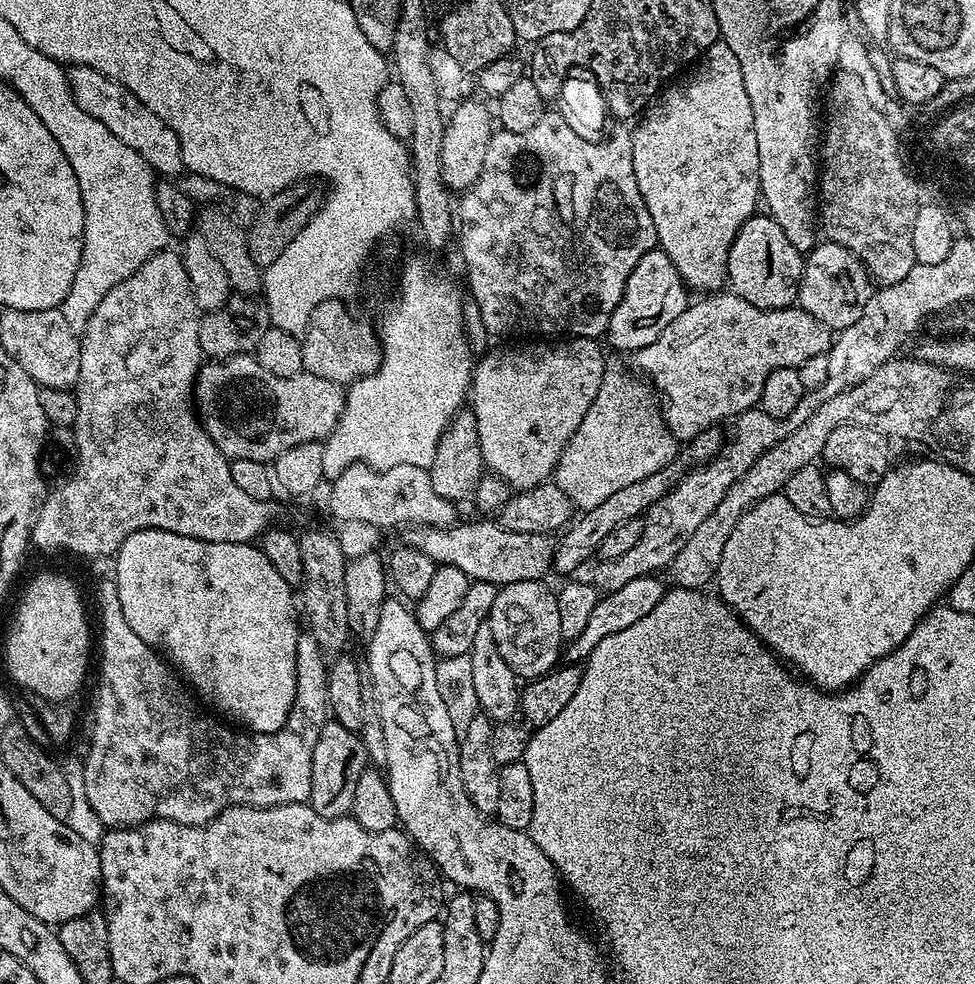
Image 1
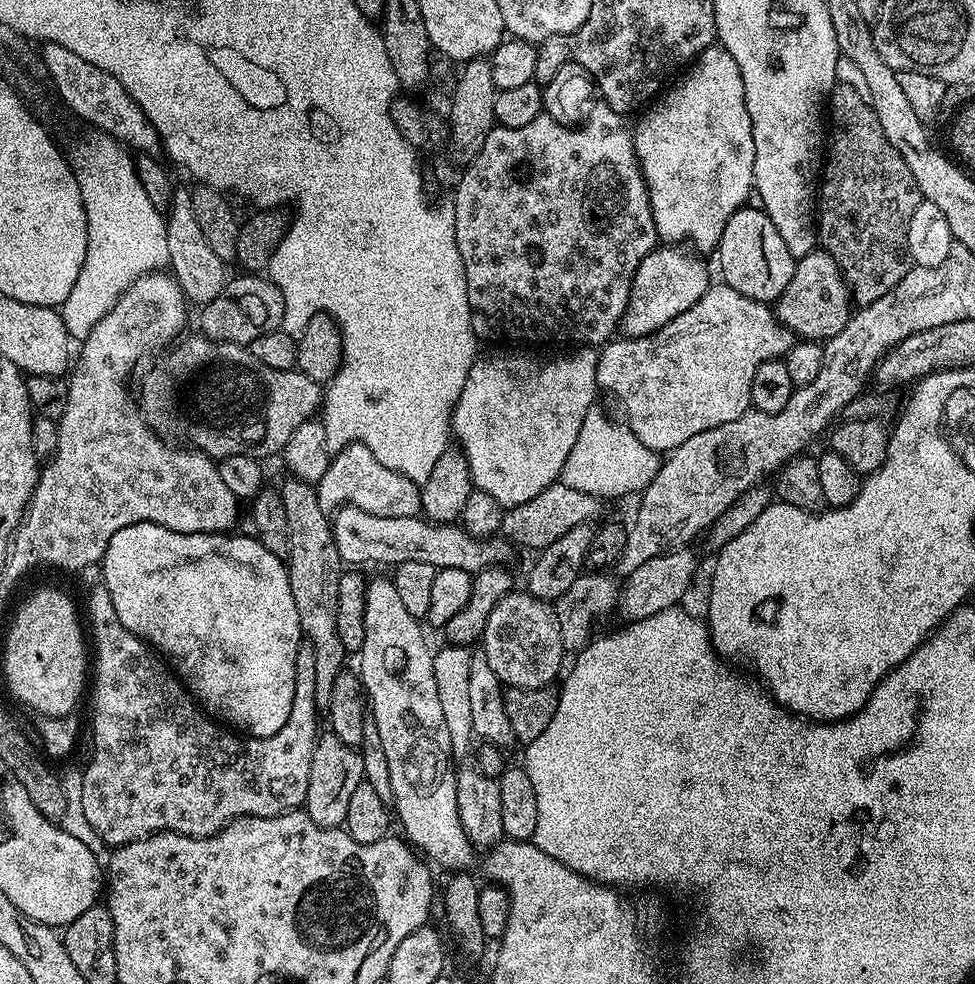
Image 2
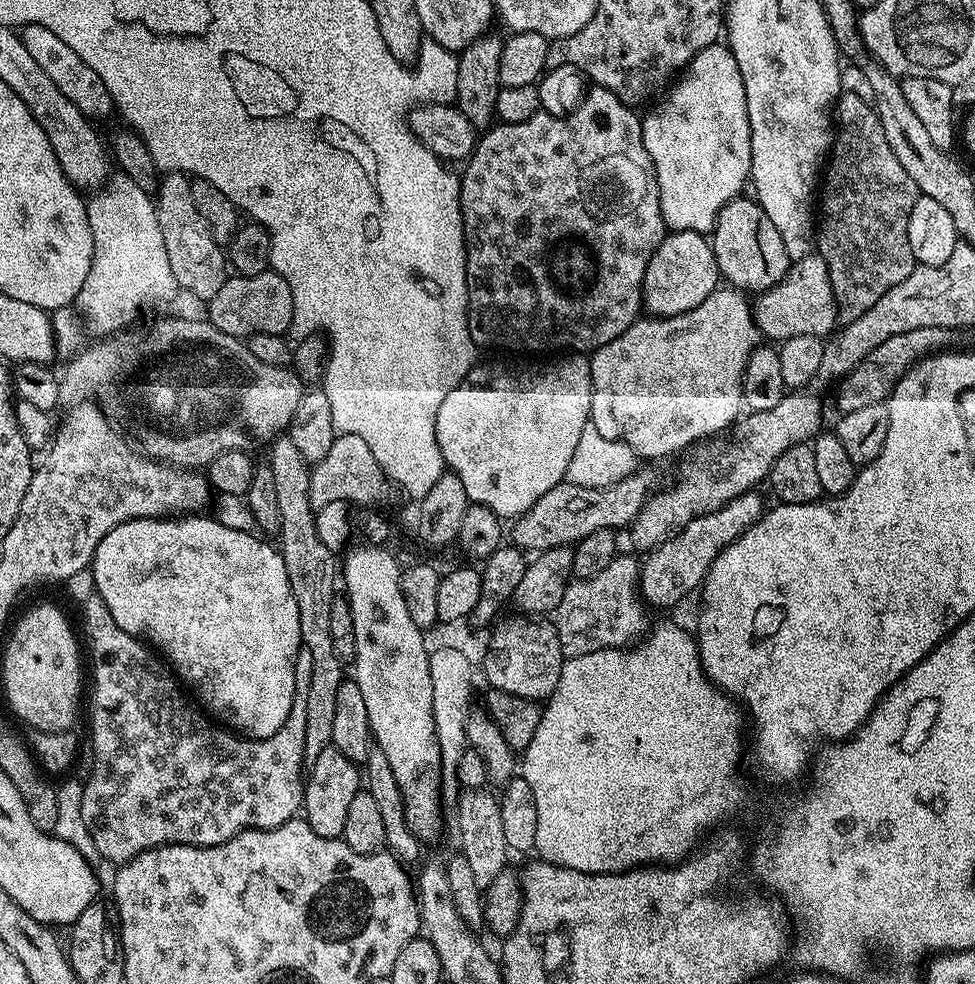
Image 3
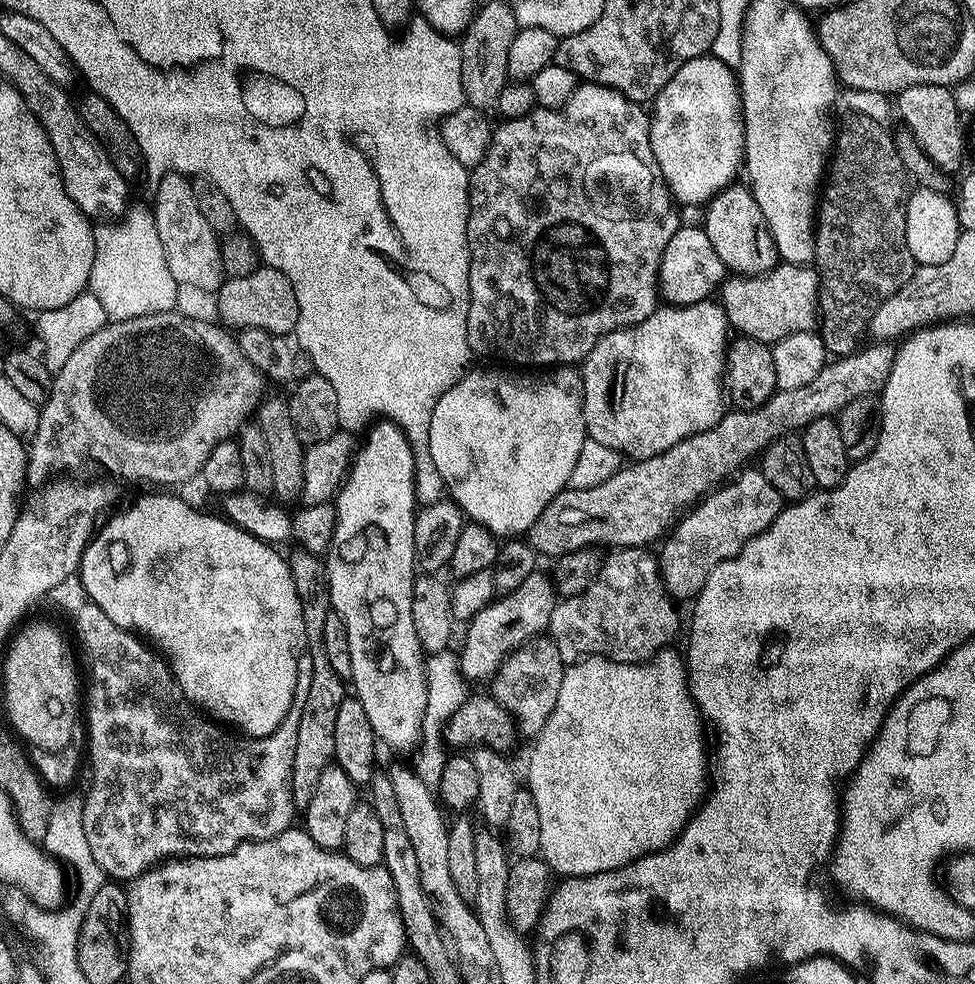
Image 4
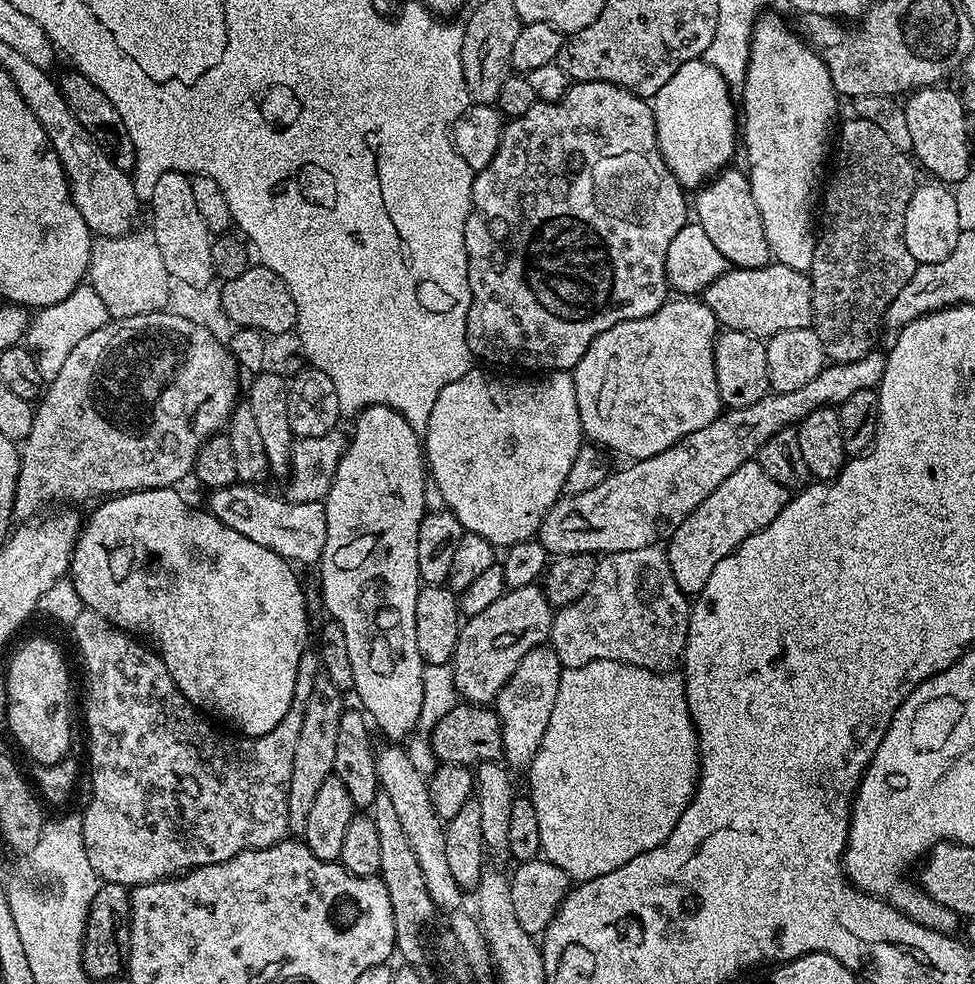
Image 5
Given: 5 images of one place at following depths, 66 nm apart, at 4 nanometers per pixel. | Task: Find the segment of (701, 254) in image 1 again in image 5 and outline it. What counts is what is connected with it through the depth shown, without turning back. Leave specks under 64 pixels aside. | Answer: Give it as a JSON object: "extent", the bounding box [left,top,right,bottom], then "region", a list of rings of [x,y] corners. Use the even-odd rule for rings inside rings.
{"extent":[651,59,738,190],"region":[[[704,59],[691,60],[686,66],[678,66],[674,78],[658,90],[651,101],[656,119],[656,141],[666,166],[685,190],[696,190],[705,182],[717,177],[733,163],[732,155],[738,152],[738,108],[732,105],[730,85]]]}

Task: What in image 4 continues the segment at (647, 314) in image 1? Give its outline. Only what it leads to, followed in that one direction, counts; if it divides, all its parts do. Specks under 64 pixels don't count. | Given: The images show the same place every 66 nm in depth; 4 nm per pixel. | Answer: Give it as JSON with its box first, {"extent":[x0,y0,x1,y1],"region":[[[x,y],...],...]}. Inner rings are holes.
{"extent":[658,226,726,306],"region":[[[682,226],[666,242],[666,250],[660,259],[658,275],[658,292],[664,296],[669,305],[683,306],[697,304],[709,299],[723,285],[726,279],[726,269],[722,258],[714,254],[714,246],[710,246],[710,238],[705,234],[703,227],[688,228]],[[713,291],[713,292],[712,292]]]}

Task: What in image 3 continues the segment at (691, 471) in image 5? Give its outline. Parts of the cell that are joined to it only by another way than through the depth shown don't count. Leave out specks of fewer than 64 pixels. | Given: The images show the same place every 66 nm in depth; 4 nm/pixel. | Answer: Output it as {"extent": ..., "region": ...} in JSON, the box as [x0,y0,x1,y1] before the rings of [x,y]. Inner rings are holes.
{"extent":[511,326,958,554],"region":[[[922,326],[922,330],[906,330],[906,334],[894,334],[894,338],[886,338],[882,346],[870,350],[870,354],[866,354],[866,358],[862,358],[862,362],[858,362],[858,366],[854,366],[854,370],[850,370],[850,374],[846,374],[835,385],[837,413],[885,403],[892,395],[894,386],[910,371],[913,364],[926,356],[951,349],[956,336],[958,332],[954,328]],[[637,470],[622,483],[612,484],[608,488],[587,488],[567,482],[554,486],[546,490],[546,494],[542,494],[542,498],[538,498],[530,510],[511,521],[511,543],[525,553],[537,554],[552,547],[575,546],[582,538],[586,538],[586,534],[594,534],[594,530],[627,529],[635,523],[648,497],[653,495],[657,487],[655,484],[654,473]]]}

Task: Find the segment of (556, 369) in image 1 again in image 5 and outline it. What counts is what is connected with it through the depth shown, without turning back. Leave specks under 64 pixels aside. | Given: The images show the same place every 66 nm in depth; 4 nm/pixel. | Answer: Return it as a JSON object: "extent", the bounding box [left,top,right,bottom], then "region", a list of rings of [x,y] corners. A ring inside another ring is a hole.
{"extent":[422,370,582,546],"region":[[[469,370],[438,394],[438,402],[430,410],[428,431],[422,436],[426,468],[444,499],[443,507],[455,514],[465,533],[486,538],[493,546],[517,544],[539,533],[542,518],[560,499],[566,474],[578,458],[582,429],[576,387],[568,370],[540,374],[525,384],[511,384],[476,371]]]}

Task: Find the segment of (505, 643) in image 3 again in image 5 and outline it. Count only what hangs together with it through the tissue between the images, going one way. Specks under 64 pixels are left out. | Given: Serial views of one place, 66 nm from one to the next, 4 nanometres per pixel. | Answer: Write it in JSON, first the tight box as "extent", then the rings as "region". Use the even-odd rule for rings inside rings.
{"extent":[494,646,560,770],"region":[[[541,646],[530,650],[522,662],[510,674],[506,686],[496,695],[494,711],[500,716],[503,724],[502,742],[504,743],[503,759],[512,770],[527,769],[532,763],[534,754],[542,742],[542,734],[546,734],[546,726],[550,722],[550,714],[554,714],[554,702],[558,698],[560,673],[558,654],[550,646]]]}

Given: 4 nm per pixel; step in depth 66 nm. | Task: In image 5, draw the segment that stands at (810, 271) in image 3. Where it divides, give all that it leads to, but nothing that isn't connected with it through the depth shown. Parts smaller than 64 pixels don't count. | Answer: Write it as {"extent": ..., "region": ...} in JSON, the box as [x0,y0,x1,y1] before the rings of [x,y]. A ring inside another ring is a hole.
{"extent":[702,262,812,338],"region":[[[772,262],[762,268],[726,270],[704,289],[702,299],[727,331],[771,338],[782,330],[806,328],[812,322],[812,282],[808,272]]]}

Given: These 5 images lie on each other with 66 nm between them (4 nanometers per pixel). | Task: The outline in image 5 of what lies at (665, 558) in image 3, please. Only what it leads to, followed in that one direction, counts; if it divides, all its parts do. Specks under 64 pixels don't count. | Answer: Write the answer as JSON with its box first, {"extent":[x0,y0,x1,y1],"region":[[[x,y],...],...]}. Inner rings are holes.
{"extent":[667,459,790,597],"region":[[[755,459],[746,461],[710,498],[706,498],[678,526],[678,530],[667,541],[668,565],[674,574],[674,582],[685,596],[695,597],[706,586],[706,578],[714,574],[714,566],[722,562],[746,538],[758,534],[785,508],[790,499],[789,489],[783,488]]]}

